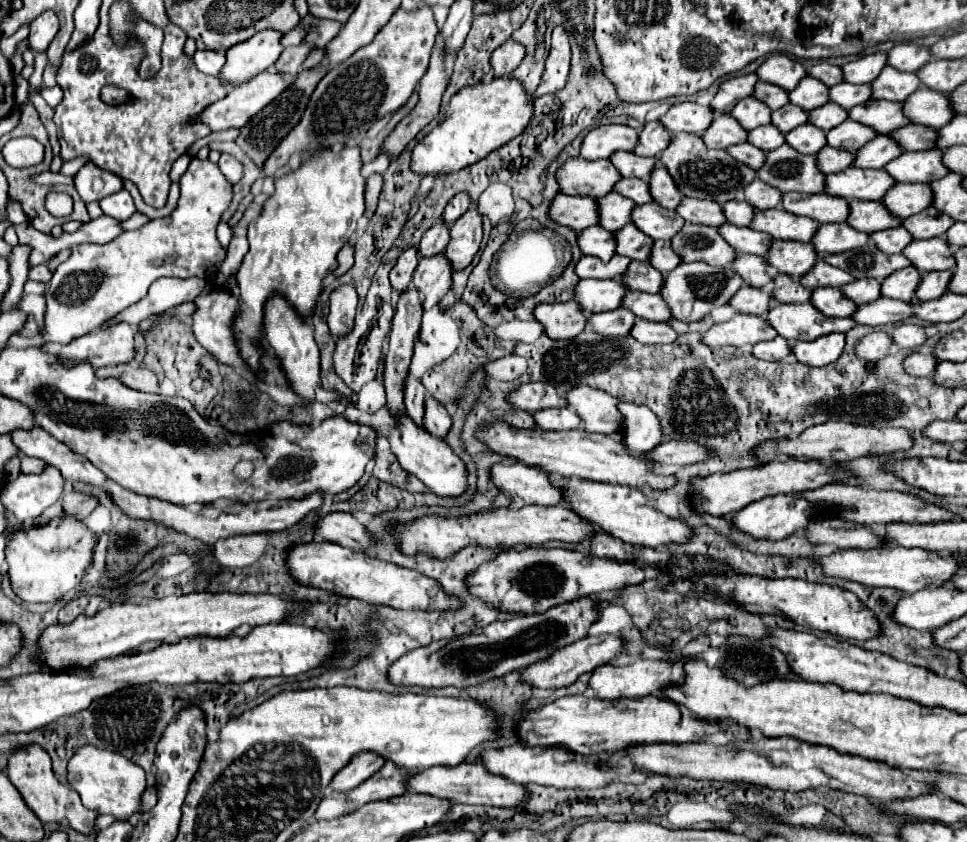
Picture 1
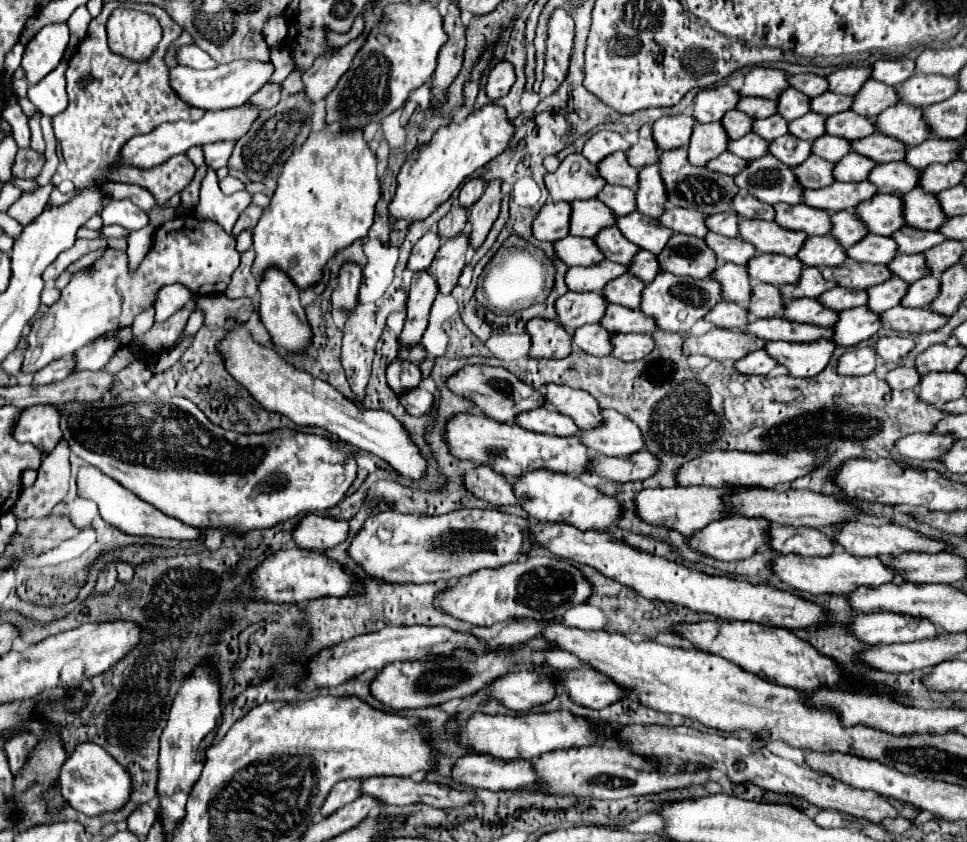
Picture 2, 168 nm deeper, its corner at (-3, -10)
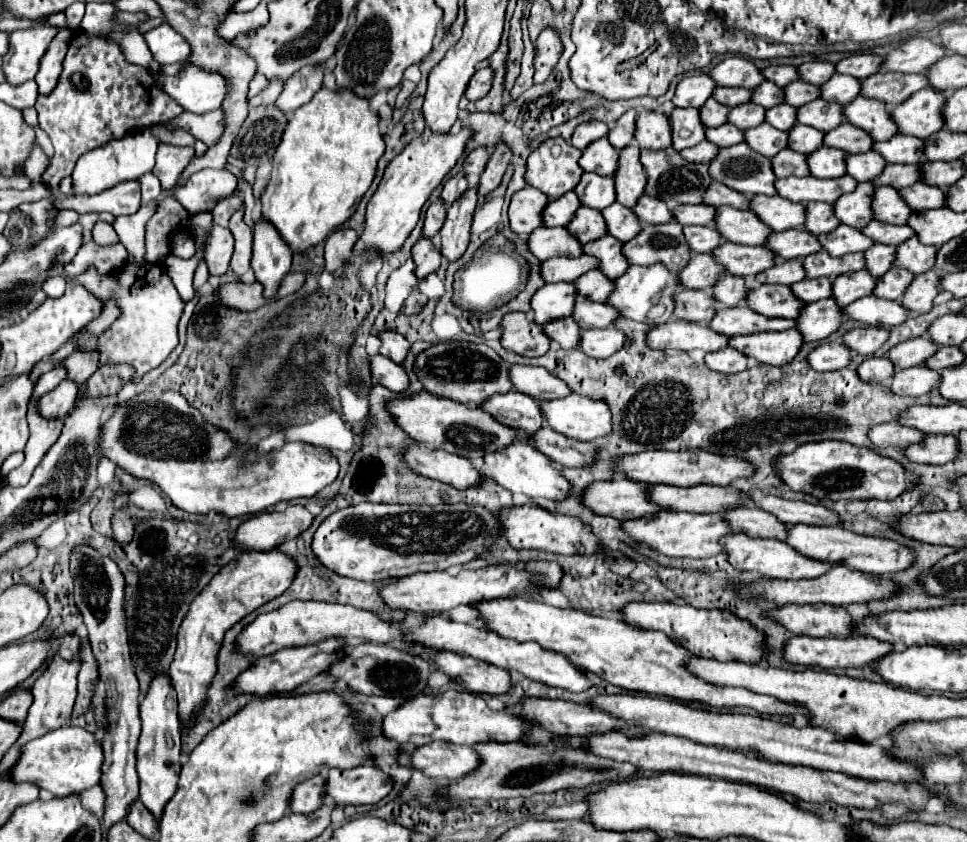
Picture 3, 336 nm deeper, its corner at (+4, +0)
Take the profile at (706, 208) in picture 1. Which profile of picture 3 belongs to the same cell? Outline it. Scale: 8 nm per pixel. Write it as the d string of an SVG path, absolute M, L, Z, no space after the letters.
M646 194L638 200L636 208L632 208L632 210L644 224L666 224L666 222L676 220L674 214L668 210L668 206L662 200L646 196Z

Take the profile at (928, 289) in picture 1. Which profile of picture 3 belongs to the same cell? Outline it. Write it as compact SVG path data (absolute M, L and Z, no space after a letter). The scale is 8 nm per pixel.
M892 268L882 278L878 278L878 284L874 288L874 296L886 298L886 300L902 300L906 288L912 284L914 274L904 268Z

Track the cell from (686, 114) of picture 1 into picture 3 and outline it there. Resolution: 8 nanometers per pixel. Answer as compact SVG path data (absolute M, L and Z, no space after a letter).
M640 112L636 120L636 136L640 148L660 150L672 144L672 124L666 114L660 112Z

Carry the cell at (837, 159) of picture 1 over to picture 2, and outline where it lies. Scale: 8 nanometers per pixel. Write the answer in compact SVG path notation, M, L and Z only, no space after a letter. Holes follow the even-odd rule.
M809 156L805 162L793 168L795 176L799 178L799 184L803 188L823 188L829 186L833 180L833 164L825 162L823 158ZM813 180L823 180L823 182L813 182Z

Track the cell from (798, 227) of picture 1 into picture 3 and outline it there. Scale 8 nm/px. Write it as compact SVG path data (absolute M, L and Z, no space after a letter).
M718 208L716 216L716 228L728 242L736 244L750 244L750 246L760 246L768 242L768 236L772 230L752 214L752 210L738 210L738 208Z

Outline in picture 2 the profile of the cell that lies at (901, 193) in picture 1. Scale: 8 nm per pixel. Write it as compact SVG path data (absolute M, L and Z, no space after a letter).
M875 194L875 198L861 202L855 208L855 214L871 234L879 236L891 236L905 224L903 202L895 194Z

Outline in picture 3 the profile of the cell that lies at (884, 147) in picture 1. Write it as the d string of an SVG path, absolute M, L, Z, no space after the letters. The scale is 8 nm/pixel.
M822 146L816 152L808 154L810 174L816 178L838 178L846 174L846 154L840 148Z

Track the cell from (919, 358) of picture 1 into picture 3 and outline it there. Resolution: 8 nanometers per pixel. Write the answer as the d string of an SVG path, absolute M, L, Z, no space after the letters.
M870 356L866 358L860 366L858 366L858 376L868 380L868 382L888 382L892 376L894 376L894 366L888 358L876 358L876 356Z

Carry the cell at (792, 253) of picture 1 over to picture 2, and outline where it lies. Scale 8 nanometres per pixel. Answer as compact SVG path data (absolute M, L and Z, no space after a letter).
M755 254L755 258L747 262L749 278L773 286L783 286L799 280L801 270L803 264L799 262L799 258L789 258L781 254Z

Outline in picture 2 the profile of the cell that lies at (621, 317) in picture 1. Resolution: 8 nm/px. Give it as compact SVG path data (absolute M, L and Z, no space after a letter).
M587 324L573 332L573 342L591 356L609 356L611 354L611 334L601 324Z

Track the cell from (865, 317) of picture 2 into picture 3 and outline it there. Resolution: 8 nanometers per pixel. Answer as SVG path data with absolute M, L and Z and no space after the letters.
M826 298L806 304L804 312L798 316L798 330L806 342L814 342L834 334L846 318L842 306L834 298Z

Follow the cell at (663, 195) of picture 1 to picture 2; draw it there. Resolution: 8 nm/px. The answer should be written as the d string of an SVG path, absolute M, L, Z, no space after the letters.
M655 164L643 166L639 170L639 184L637 184L637 192L635 192L637 212L651 216L651 218L659 218L665 210L665 200L667 200L665 186L663 186L657 166Z

